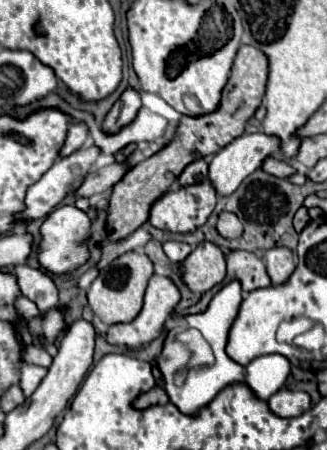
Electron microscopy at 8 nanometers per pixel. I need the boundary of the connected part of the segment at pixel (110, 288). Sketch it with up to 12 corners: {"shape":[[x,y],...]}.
{"shape":[[129,251],[101,269],[87,297],[109,327],[131,323],[153,263]]}

